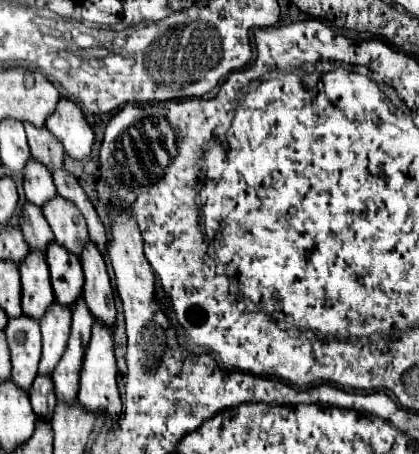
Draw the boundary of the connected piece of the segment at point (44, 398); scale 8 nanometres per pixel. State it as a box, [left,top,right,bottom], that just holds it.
[30,376,56,418]

